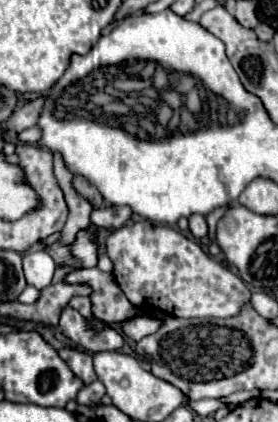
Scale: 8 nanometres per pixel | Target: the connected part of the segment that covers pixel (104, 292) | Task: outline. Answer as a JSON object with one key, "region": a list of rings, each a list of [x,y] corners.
{"region":[[[81,268],[73,270],[65,276],[67,282],[85,282],[93,288],[91,302],[93,302],[93,314],[95,318],[113,324],[113,320],[127,320],[135,316],[137,308],[133,308],[125,294],[119,290],[111,274],[101,272],[99,268]]]}

